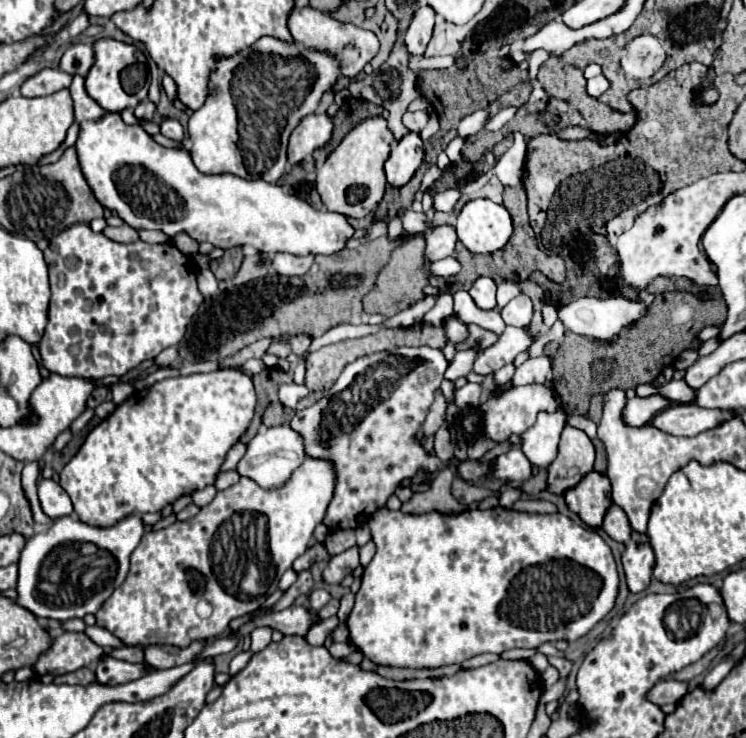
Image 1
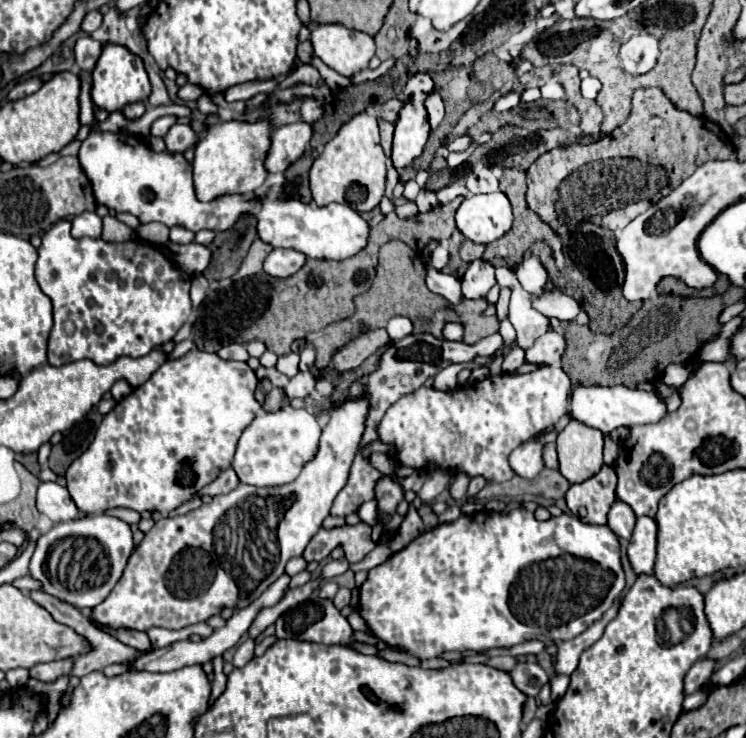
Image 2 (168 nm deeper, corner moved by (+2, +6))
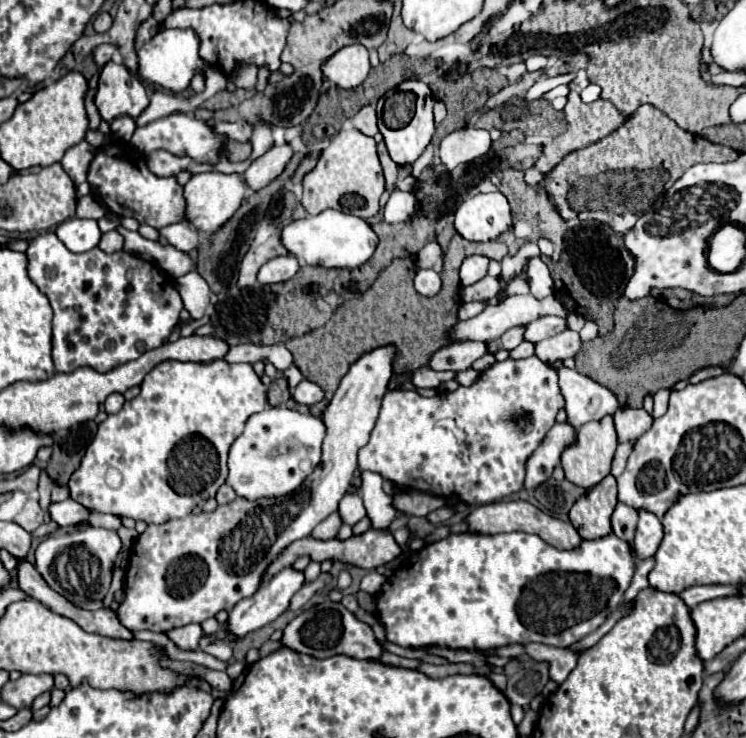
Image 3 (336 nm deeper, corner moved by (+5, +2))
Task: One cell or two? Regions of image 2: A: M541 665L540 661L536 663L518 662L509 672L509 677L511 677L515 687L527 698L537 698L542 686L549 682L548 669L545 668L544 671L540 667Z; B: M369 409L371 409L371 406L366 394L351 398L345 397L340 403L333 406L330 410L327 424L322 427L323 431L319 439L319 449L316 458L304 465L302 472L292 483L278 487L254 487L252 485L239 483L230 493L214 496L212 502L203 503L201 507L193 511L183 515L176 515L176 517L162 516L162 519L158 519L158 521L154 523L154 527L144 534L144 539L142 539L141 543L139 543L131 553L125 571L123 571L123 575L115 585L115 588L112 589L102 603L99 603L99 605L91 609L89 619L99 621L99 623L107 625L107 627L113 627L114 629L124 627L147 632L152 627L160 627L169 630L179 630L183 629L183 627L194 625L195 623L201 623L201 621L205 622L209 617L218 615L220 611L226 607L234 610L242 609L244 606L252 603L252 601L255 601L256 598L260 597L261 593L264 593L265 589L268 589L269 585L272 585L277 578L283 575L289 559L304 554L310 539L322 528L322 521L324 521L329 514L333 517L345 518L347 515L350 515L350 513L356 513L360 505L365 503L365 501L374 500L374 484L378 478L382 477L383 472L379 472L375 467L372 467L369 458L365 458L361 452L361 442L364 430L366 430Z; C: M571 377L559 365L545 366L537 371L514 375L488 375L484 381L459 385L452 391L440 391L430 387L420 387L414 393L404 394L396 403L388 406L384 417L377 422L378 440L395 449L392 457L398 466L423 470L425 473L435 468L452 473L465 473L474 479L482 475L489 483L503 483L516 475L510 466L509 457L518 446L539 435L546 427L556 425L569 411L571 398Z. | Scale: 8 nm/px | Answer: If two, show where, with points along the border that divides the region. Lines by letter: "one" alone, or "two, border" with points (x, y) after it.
A: one
B: two, border (360, 448), (351, 462), (345, 484), (337, 493), (329, 508), (329, 513)
C: one

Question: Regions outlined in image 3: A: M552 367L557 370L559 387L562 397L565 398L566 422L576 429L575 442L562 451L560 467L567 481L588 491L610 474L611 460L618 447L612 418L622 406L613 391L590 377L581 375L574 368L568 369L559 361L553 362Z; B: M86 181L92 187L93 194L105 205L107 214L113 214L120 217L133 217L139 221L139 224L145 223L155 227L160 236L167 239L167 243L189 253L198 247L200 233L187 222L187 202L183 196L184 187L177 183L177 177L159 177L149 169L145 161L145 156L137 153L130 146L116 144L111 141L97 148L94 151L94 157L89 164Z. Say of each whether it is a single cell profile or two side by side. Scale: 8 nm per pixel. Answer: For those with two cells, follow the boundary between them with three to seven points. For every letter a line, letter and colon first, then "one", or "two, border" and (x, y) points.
A: two, border (611, 418), (605, 415), (600, 420), (591, 420), (583, 423), (576, 430)
B: two, border (186, 222), (174, 222), (157, 229)

